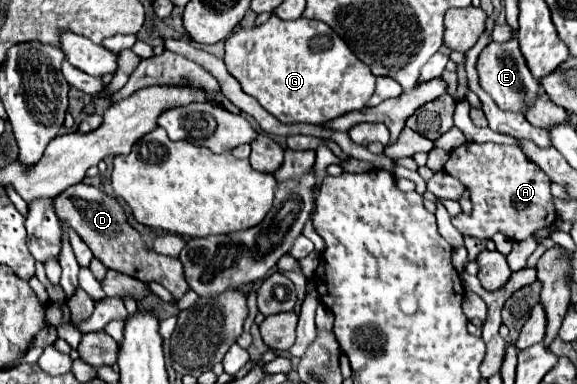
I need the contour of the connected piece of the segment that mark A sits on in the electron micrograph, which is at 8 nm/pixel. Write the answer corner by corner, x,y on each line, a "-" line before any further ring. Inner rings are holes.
463,143
453,149
449,161
443,167
449,175
459,179
473,201
471,213
459,213
451,217
453,227
461,235
485,241
495,233
503,233
511,241
523,241
535,231
545,229
557,221
553,207
553,195
549,191
551,179
531,163
519,147
497,143

